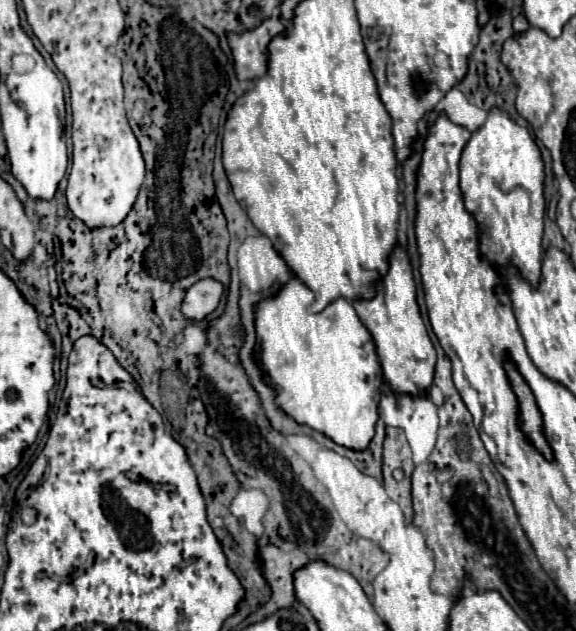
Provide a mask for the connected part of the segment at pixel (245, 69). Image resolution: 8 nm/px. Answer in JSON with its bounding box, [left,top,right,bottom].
[228,19,284,83]

